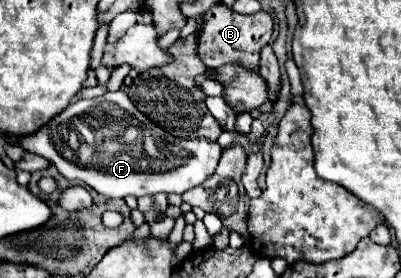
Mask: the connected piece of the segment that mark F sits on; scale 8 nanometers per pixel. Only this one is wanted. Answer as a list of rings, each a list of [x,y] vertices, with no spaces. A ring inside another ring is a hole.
[[[124,92],[78,100],[34,134],[20,136],[16,142],[26,152],[50,160],[64,178],[90,186],[108,198],[140,198],[158,192],[182,194],[202,184],[206,176],[212,176],[222,154],[222,148],[212,140],[184,140],[164,132],[148,120]],[[120,126],[126,126],[122,134],[124,148],[120,148]]]

